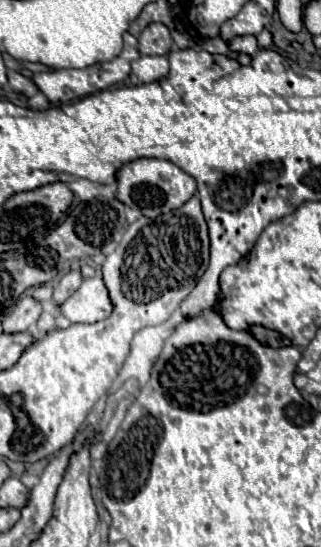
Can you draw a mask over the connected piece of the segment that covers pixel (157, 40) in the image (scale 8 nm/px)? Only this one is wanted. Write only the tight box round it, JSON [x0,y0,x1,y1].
[139,22,173,56]

